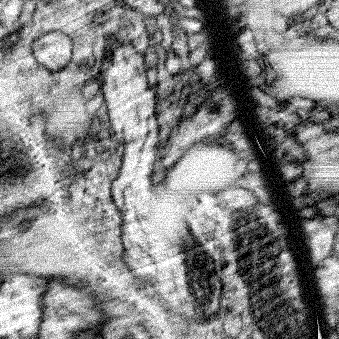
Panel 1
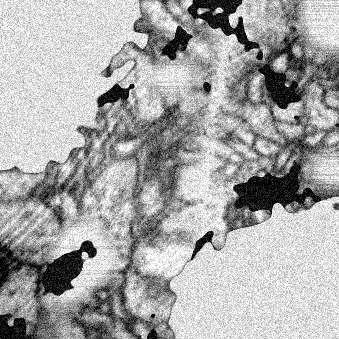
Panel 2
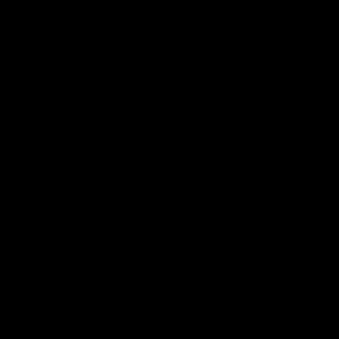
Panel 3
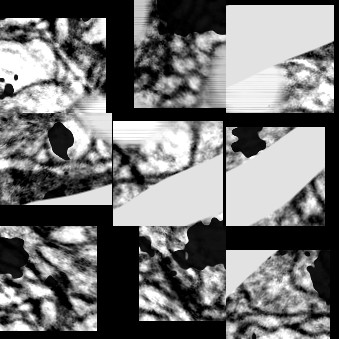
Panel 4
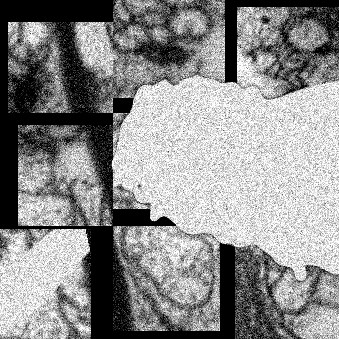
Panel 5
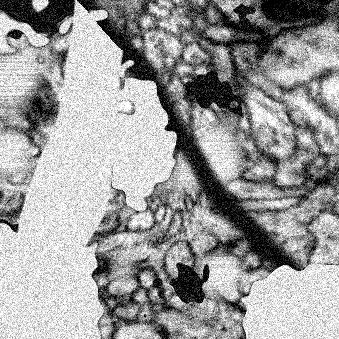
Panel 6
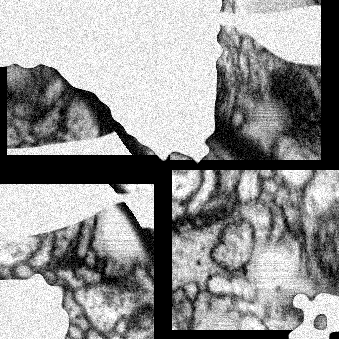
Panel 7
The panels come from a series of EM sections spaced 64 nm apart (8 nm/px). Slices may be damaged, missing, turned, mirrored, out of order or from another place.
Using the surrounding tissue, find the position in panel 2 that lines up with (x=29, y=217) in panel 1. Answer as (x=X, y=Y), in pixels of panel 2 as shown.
(x=33, y=210)

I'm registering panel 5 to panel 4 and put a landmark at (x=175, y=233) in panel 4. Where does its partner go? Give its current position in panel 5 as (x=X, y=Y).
(x=134, y=271)

